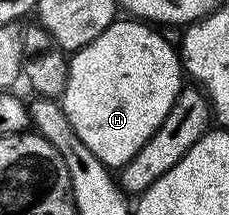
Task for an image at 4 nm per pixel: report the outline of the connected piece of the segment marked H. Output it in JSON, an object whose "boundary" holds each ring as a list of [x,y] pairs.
{"boundary":[[[137,19],[121,20],[114,20],[90,45],[76,50],[69,57],[69,74],[63,98],[63,108],[71,127],[75,127],[75,135],[79,135],[94,155],[110,167],[122,167],[152,139],[183,86],[183,66],[178,50],[168,45],[152,24]]]}

